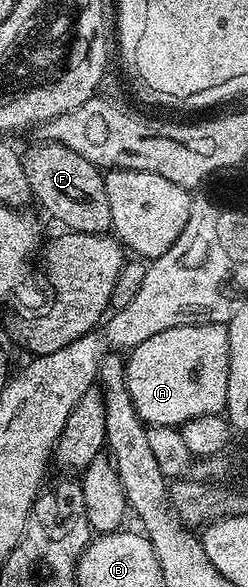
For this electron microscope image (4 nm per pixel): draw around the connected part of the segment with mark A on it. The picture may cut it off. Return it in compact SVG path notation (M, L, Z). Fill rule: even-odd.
M195 323L154 333L142 345L131 348L124 376L132 404L145 424L179 428L203 415L219 415L228 406L228 328L222 323Z

